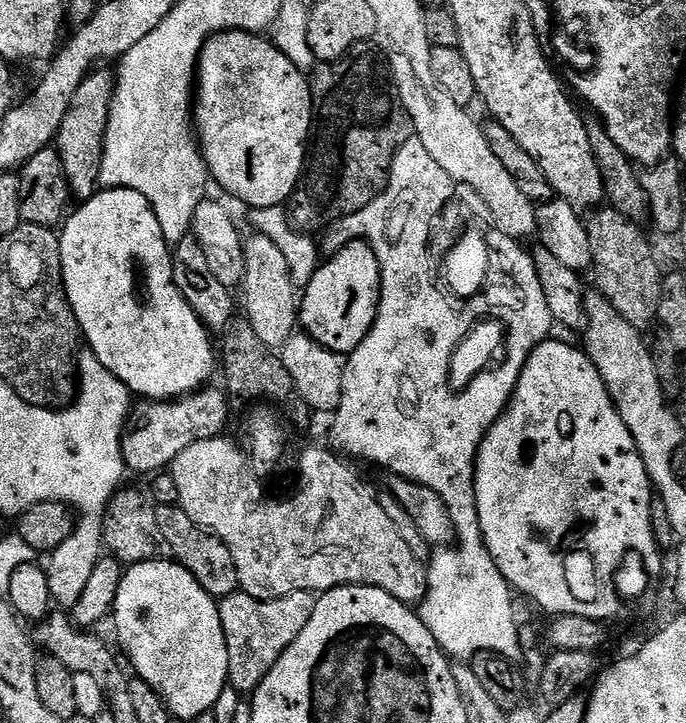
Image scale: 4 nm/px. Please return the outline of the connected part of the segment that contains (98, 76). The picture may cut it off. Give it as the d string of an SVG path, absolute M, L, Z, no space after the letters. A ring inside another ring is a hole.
M93 70L78 86L66 114L62 118L62 126L56 131L54 147L60 154L60 162L64 167L64 177L68 187L80 198L93 195L98 184L100 154L104 150L104 134L108 125L108 106L112 100L114 76L111 71Z

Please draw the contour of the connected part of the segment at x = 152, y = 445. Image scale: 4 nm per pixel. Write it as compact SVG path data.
M204 388L201 392L189 391L187 394L176 397L175 400L144 400L131 409L124 425L124 435L120 438L120 454L124 460L125 469L132 472L148 472L156 474L167 469L172 460L186 450L186 446L194 446L194 442L215 440L221 435L224 423L228 420L229 397L216 388Z

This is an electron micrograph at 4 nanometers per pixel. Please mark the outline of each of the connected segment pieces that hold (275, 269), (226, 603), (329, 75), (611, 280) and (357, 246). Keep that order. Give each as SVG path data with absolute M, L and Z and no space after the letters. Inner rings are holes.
M252 234L242 244L244 261L244 312L243 319L248 321L254 334L270 350L279 349L297 331L296 328L296 295L298 289L291 282L286 258L278 246L265 235Z
M237 590L219 601L220 621L228 651L228 682L234 689L251 694L274 662L298 638L310 620L317 597L310 592L286 594L277 600L255 600Z
M367 43L355 44L341 60L317 63L311 73L312 107L315 112L310 133L312 141L306 152L304 173L286 201L288 219L297 232L319 233L334 221L370 206L370 202L379 197L388 183L388 170L397 149L414 136L408 115L394 95L385 65L381 61L380 65L372 57L368 47Z
M611 206L593 211L592 217L584 224L589 250L592 255L590 272L596 275L595 287L600 295L605 296L608 304L630 326L641 330L657 323L659 304L664 295L661 272L654 262L654 254L648 244L648 236L640 233L633 221Z
M363 242L347 244L340 252L329 255L316 269L314 289L320 295L320 345L332 352L350 354L366 338L376 320L376 305L380 303L380 270L375 254Z

